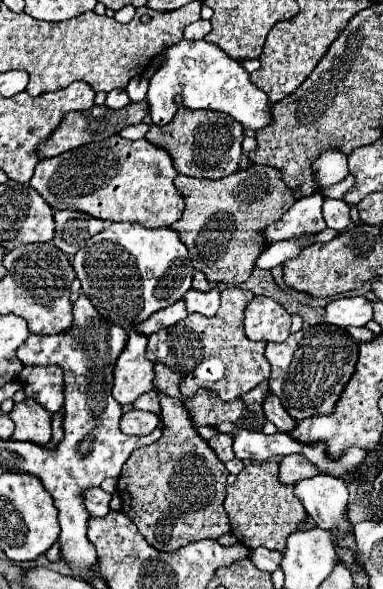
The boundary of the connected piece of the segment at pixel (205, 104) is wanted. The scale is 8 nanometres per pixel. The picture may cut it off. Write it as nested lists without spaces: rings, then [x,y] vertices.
[[[180,40],[160,56],[164,58],[164,64],[156,70],[148,88],[148,104],[154,126],[170,124],[180,108],[226,112],[250,130],[260,130],[270,122],[272,116],[266,94],[250,82],[250,76],[240,62],[228,58],[228,54],[216,44],[206,40]]]

